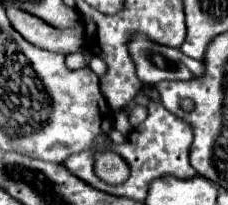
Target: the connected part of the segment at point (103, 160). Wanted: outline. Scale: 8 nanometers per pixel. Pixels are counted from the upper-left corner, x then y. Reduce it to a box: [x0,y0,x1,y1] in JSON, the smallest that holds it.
[95,151,129,185]

